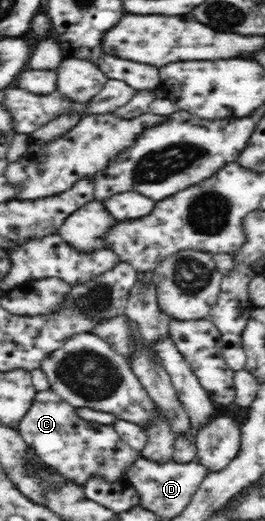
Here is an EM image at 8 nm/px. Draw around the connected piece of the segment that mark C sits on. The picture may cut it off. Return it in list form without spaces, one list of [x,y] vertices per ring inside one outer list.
[[[50,388],[35,394],[28,412],[18,424],[18,431],[42,463],[54,468],[74,484],[83,485],[90,480],[90,476],[99,476],[106,482],[118,482],[140,456],[122,441],[113,425],[84,420],[77,415],[74,405],[68,404]]]

